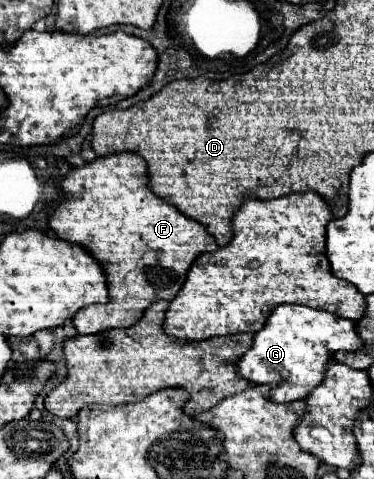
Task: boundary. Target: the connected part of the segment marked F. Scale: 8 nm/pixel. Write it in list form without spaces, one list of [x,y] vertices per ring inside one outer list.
[[[118,152],[110,156],[98,156],[84,166],[72,168],[68,176],[60,180],[60,188],[64,192],[64,202],[60,202],[48,214],[48,226],[52,232],[66,242],[80,244],[102,264],[102,270],[108,280],[108,302],[92,304],[72,318],[72,324],[78,334],[96,334],[110,328],[128,328],[132,326],[140,314],[156,300],[170,300],[182,288],[186,272],[194,258],[202,252],[212,252],[218,244],[212,236],[194,220],[180,214],[172,204],[158,198],[148,186],[146,162],[134,152]]]

